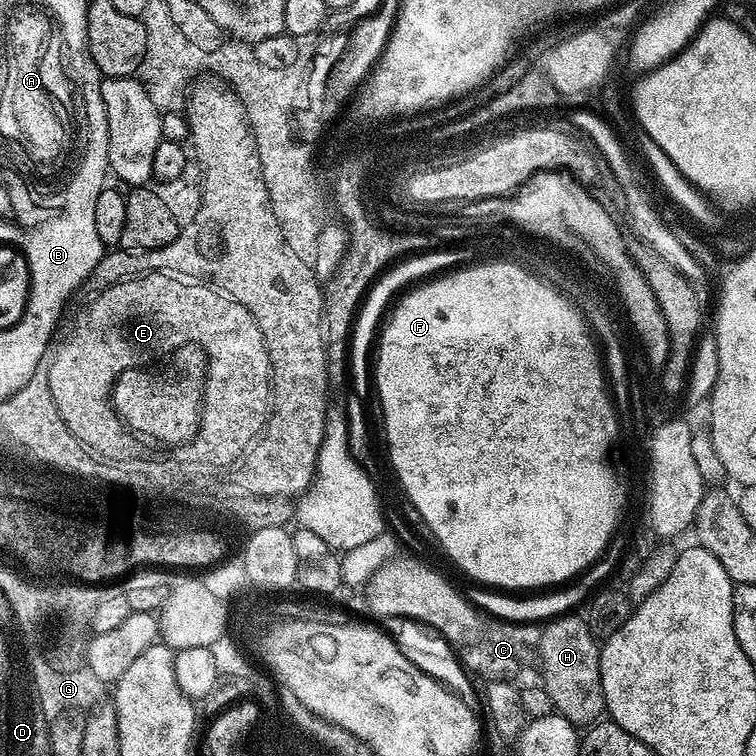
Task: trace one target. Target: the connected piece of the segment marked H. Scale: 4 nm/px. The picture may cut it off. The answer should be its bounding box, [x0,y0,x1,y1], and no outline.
[543,614,606,726]

